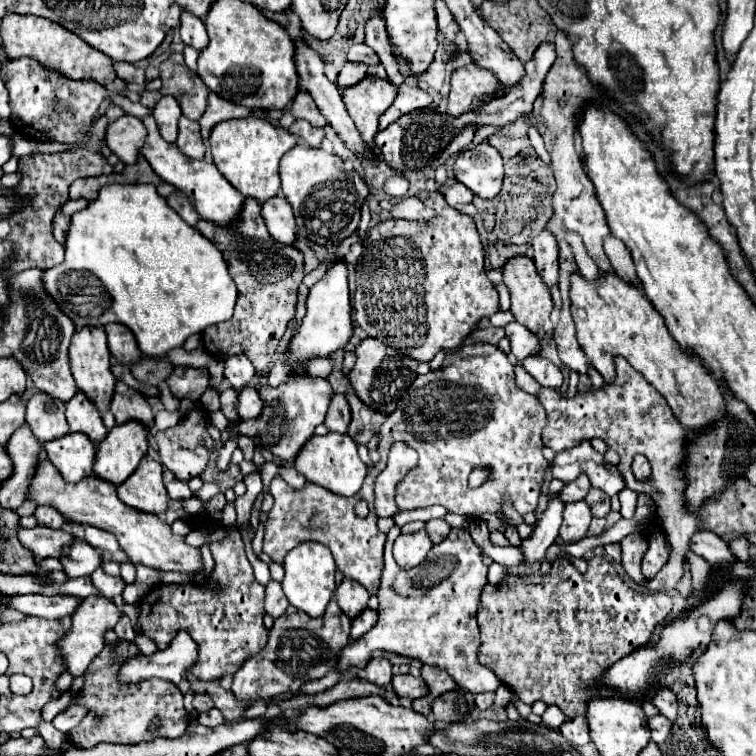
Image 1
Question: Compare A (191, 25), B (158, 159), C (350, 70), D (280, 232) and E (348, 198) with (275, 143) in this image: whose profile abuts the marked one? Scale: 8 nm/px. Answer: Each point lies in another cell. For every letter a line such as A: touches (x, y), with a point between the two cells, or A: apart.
A: apart
B: touches (227, 180)
C: apart
D: touches (268, 199)
E: touches (279, 162)

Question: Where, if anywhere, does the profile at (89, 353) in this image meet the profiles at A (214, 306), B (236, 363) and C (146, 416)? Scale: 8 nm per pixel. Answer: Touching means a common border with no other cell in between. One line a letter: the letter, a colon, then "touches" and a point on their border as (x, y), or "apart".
A: touches (90, 326)
B: apart
C: touches (113, 396)

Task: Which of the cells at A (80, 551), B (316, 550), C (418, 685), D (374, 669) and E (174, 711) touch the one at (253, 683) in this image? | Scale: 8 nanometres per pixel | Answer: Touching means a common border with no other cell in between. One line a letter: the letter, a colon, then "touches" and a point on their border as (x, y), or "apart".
A: apart
B: touches (309, 615)
C: apart
D: apart
E: apart

